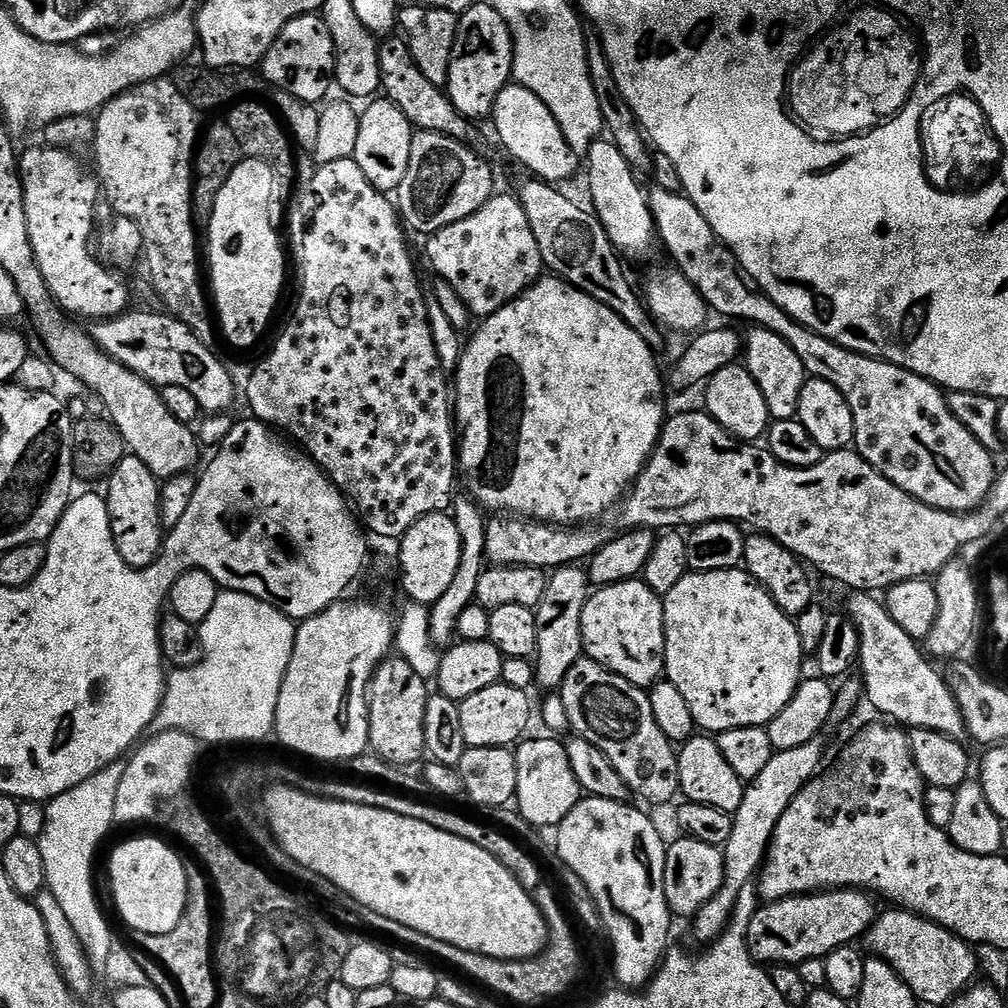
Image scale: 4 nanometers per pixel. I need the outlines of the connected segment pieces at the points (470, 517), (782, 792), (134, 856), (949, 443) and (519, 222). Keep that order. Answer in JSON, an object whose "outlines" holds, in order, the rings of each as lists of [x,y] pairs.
{"outlines":[[[[457,497],[453,503],[452,517],[456,527],[458,527],[459,538],[463,544],[462,558],[459,559],[458,571],[449,589],[442,594],[438,602],[429,607],[430,634],[433,643],[438,646],[446,646],[453,641],[458,617],[463,610],[466,610],[466,606],[475,601],[478,578],[481,577],[486,566],[485,530],[487,528],[487,519],[483,509],[469,497]]],[[[817,738],[806,742],[806,746],[794,746],[794,750],[773,751],[770,763],[763,768],[762,774],[747,781],[742,806],[738,806],[738,810],[732,813],[730,838],[722,849],[724,854],[722,886],[718,894],[714,894],[714,898],[710,898],[710,902],[706,902],[706,906],[702,906],[702,910],[698,910],[690,920],[698,939],[711,942],[728,928],[732,920],[732,911],[736,909],[738,894],[742,894],[745,886],[751,885],[757,877],[764,863],[764,857],[768,855],[772,835],[782,814],[786,814],[790,802],[794,802],[799,792],[821,771],[820,763],[824,760],[822,741],[823,739]]],[[[140,836],[137,840],[128,840],[112,852],[112,861],[108,864],[108,876],[112,879],[112,896],[116,899],[116,908],[120,916],[140,936],[170,934],[182,918],[188,905],[188,875],[184,869],[184,860],[164,840],[155,840],[152,836]]],[[[659,186],[652,188],[648,192],[648,209],[656,222],[659,243],[662,248],[664,244],[665,250],[672,255],[671,263],[691,282],[694,290],[698,290],[698,294],[715,315],[717,312],[732,320],[749,320],[749,325],[780,335],[801,359],[809,377],[830,382],[843,394],[854,414],[854,448],[863,460],[870,462],[870,466],[877,468],[891,484],[906,490],[906,494],[931,508],[963,514],[975,512],[987,500],[998,475],[998,468],[992,465],[993,453],[982,447],[978,438],[951,412],[945,393],[937,385],[925,376],[914,374],[897,364],[889,364],[875,356],[864,356],[861,352],[851,352],[849,348],[827,340],[786,314],[767,294],[745,279],[732,249],[714,234],[710,222],[706,222],[702,210],[698,210],[691,199],[683,193],[668,191]]],[[[493,195],[492,199],[486,202],[486,206],[482,206],[468,218],[463,218],[429,235],[426,242],[428,242],[428,260],[432,263],[433,270],[437,272],[435,275],[441,280],[450,282],[450,286],[458,290],[458,298],[466,302],[469,312],[476,318],[492,316],[498,310],[502,310],[502,306],[523,296],[537,280],[541,279],[546,268],[538,241],[530,228],[526,210],[515,195]]]]}

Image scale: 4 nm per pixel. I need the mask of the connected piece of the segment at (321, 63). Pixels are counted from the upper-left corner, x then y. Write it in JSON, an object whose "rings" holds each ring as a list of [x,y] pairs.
{"rings":[[[323,15],[295,16],[280,31],[274,46],[270,46],[270,50],[265,54],[262,75],[273,89],[294,94],[294,98],[307,104],[319,105],[327,101],[328,91],[334,88],[336,78],[336,51],[334,38],[326,26]]]}

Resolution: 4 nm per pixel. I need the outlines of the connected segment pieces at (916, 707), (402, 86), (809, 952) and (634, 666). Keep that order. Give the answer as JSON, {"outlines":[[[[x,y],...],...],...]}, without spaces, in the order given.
{"outlines":[[[[875,595],[849,596],[852,597],[848,600],[846,612],[860,631],[858,668],[864,671],[862,688],[866,700],[882,715],[889,716],[884,718],[905,729],[925,728],[941,732],[951,740],[963,741],[968,736],[968,727],[964,724],[962,710],[948,689],[947,679],[932,669],[933,661],[925,655],[921,645],[906,630],[902,630],[894,618],[890,618],[887,607],[881,601],[879,604]]],[[[392,34],[379,41],[380,49],[380,86],[383,95],[406,114],[413,129],[422,132],[440,132],[461,142],[472,142],[476,136],[477,125],[466,119],[448,99],[445,89],[439,84],[430,82],[422,70],[418,70],[418,62],[408,48],[407,39]]],[[[833,888],[822,892],[810,892],[807,896],[787,896],[785,900],[774,900],[757,907],[748,927],[748,948],[752,957],[761,965],[798,966],[810,958],[828,956],[835,948],[843,948],[863,937],[872,927],[878,915],[878,907],[867,891],[854,888]]],[[[643,579],[597,587],[582,610],[583,655],[648,690],[664,672],[664,602]]]]}

